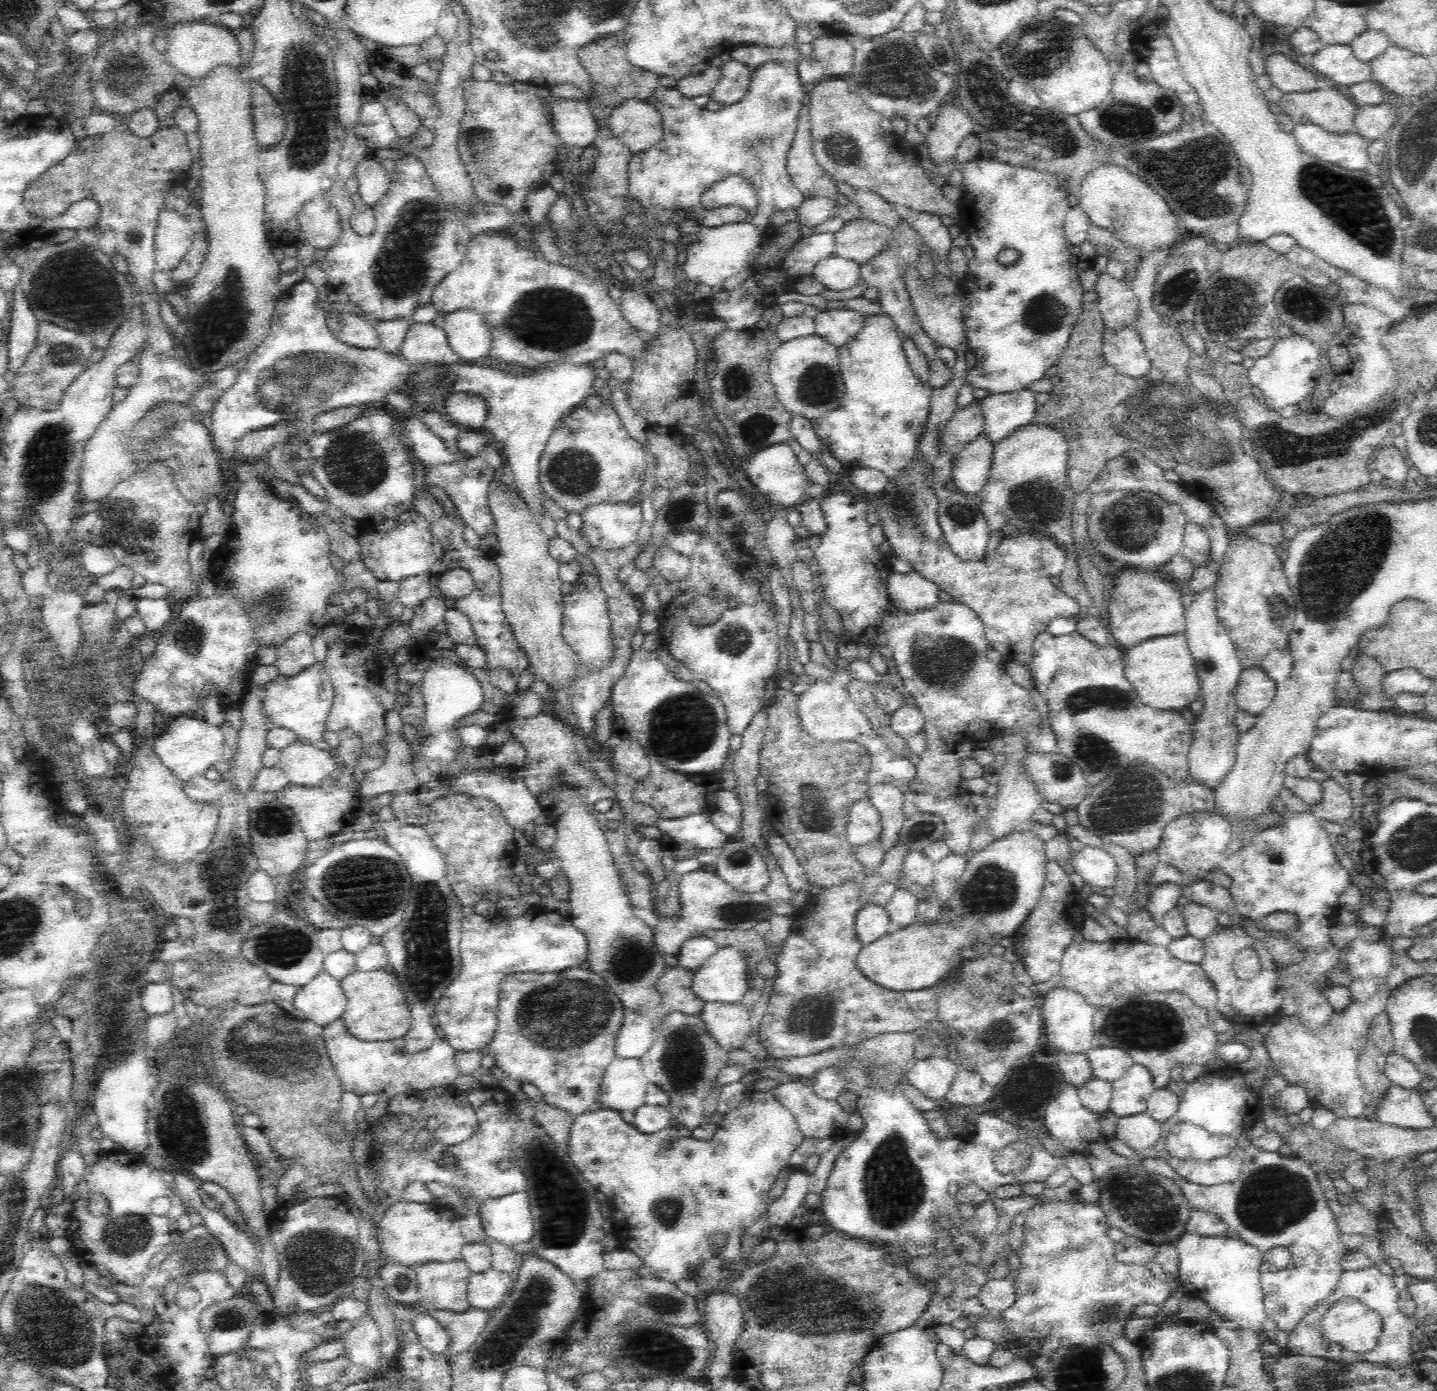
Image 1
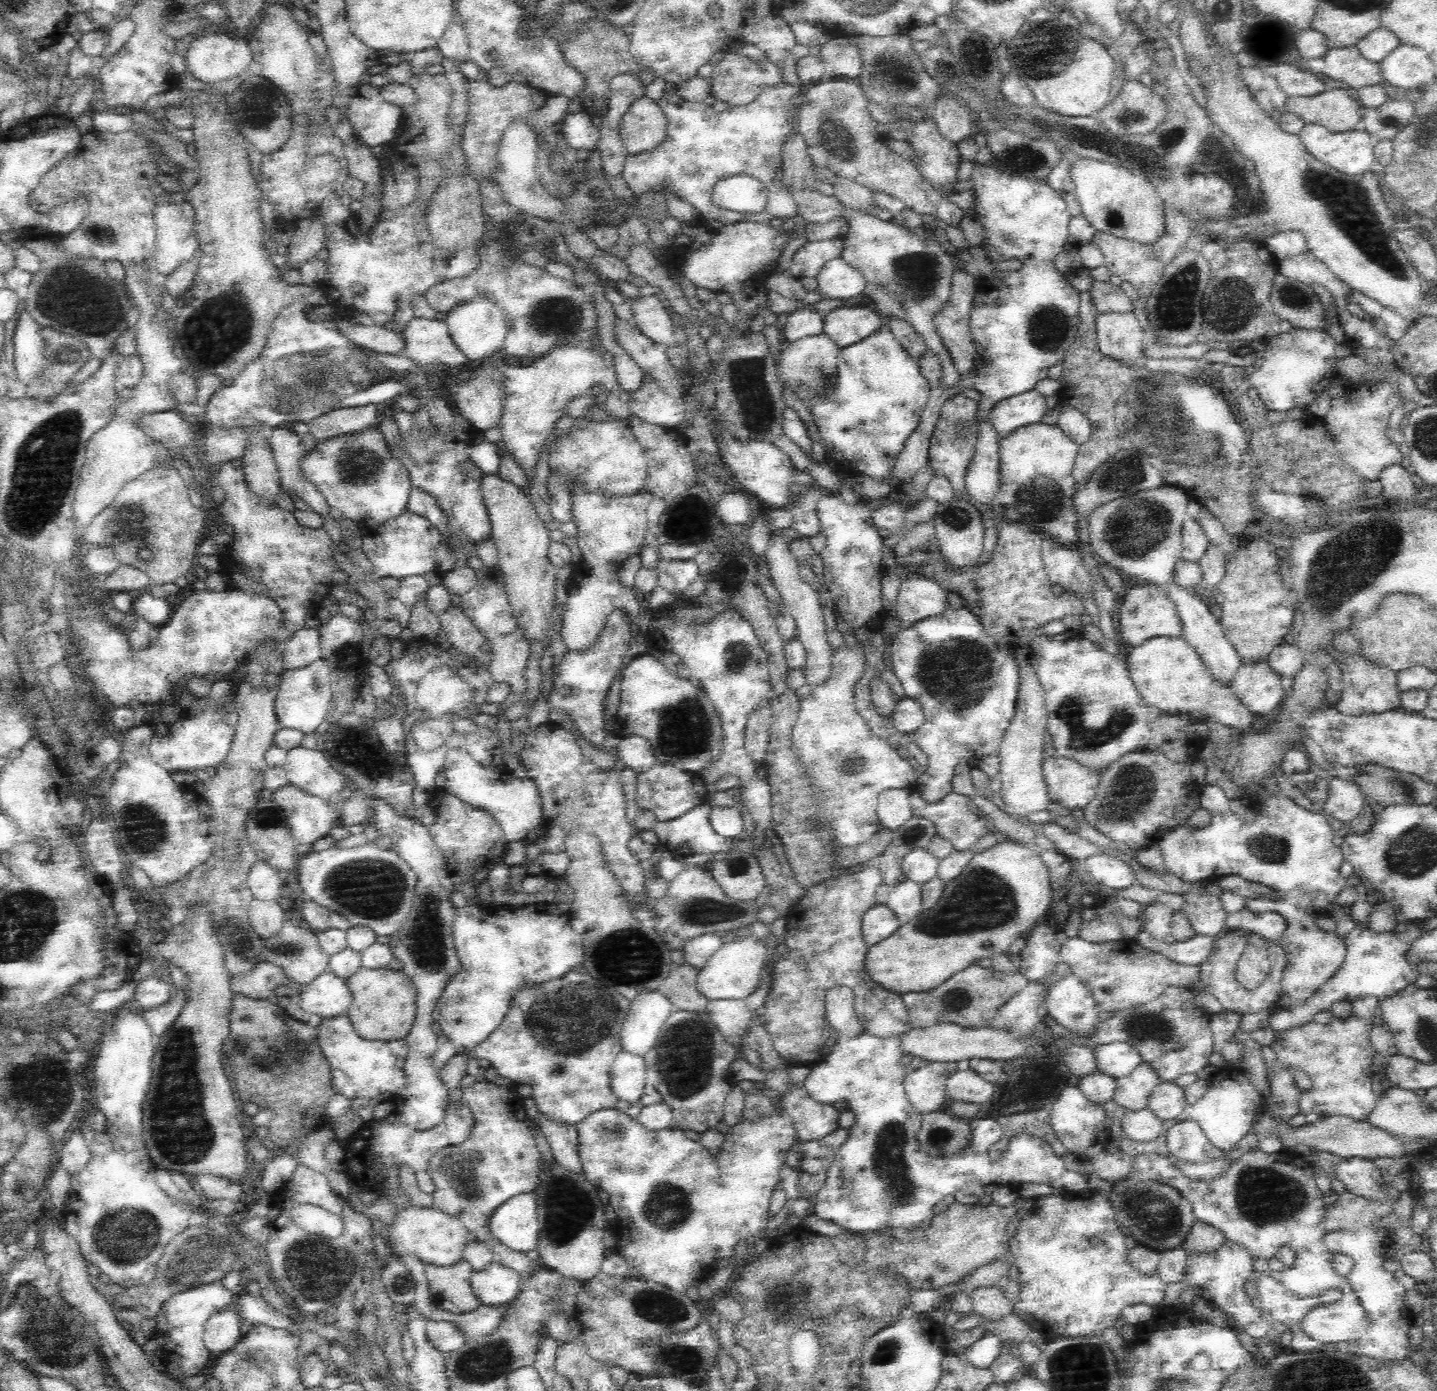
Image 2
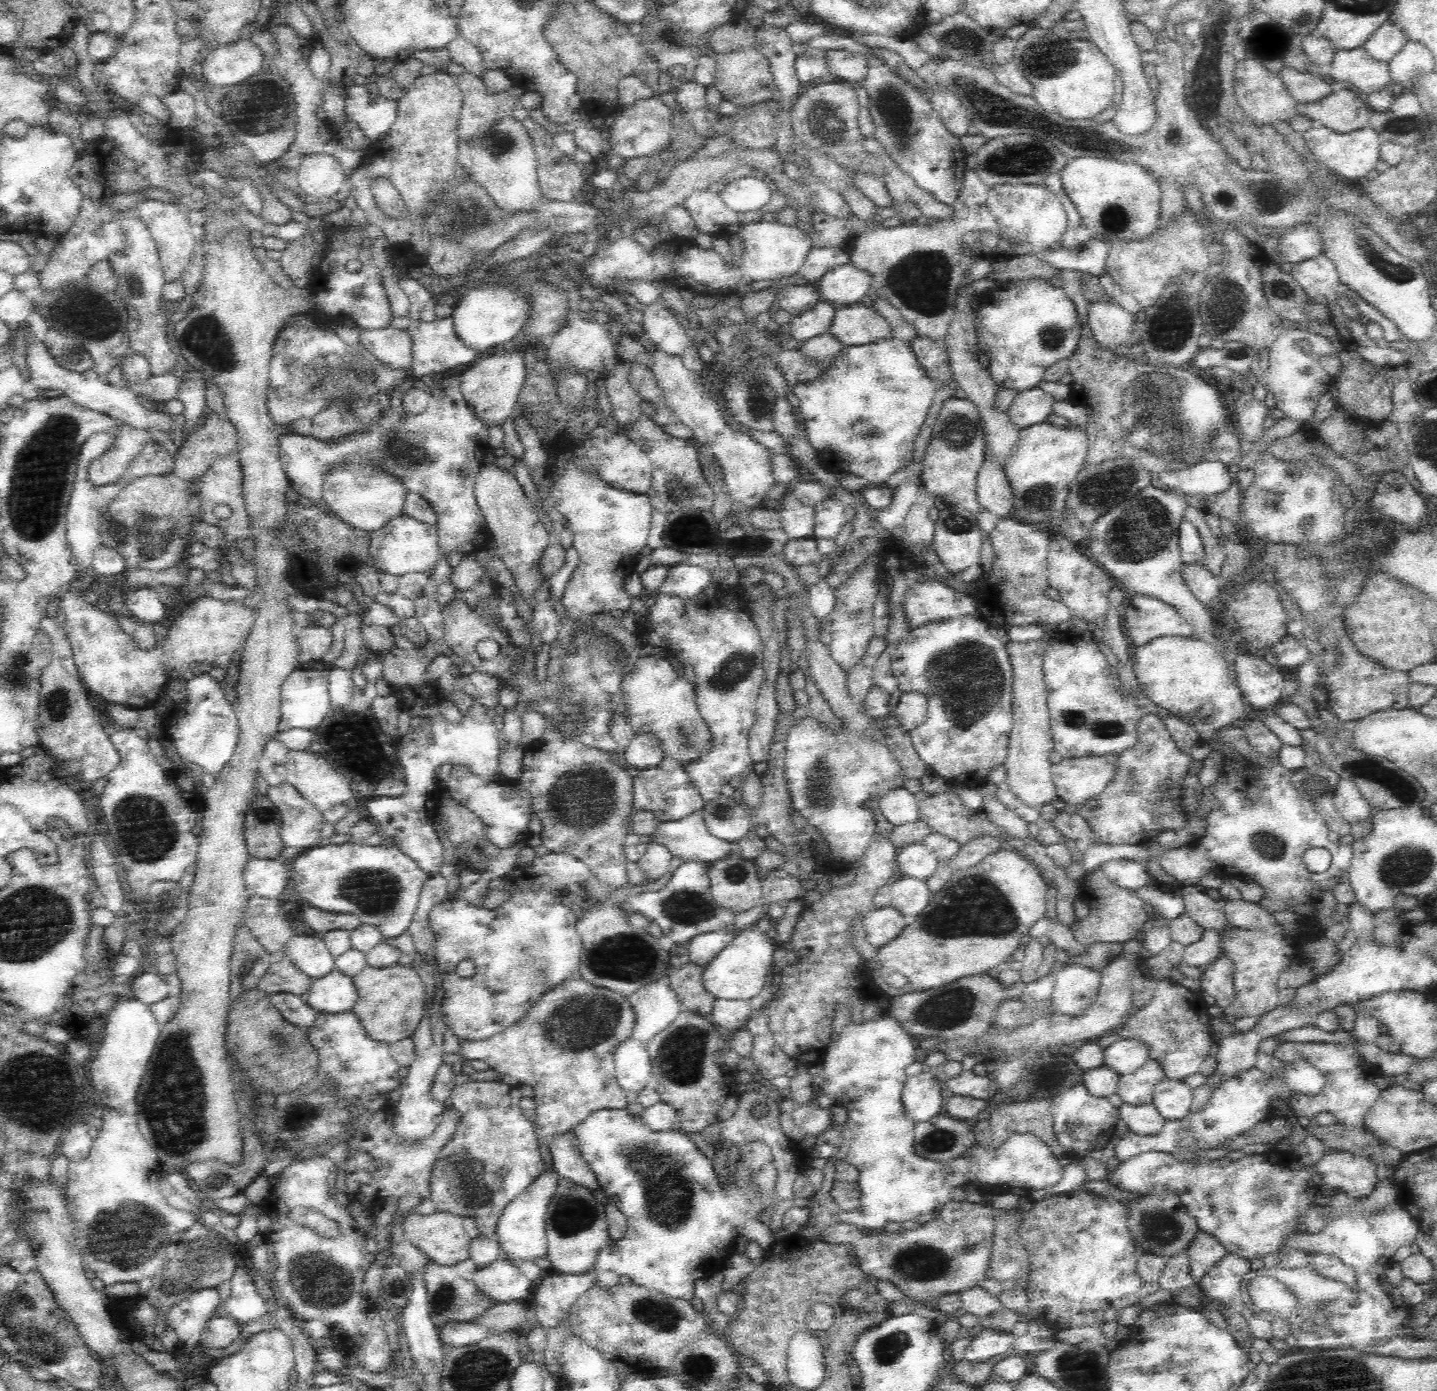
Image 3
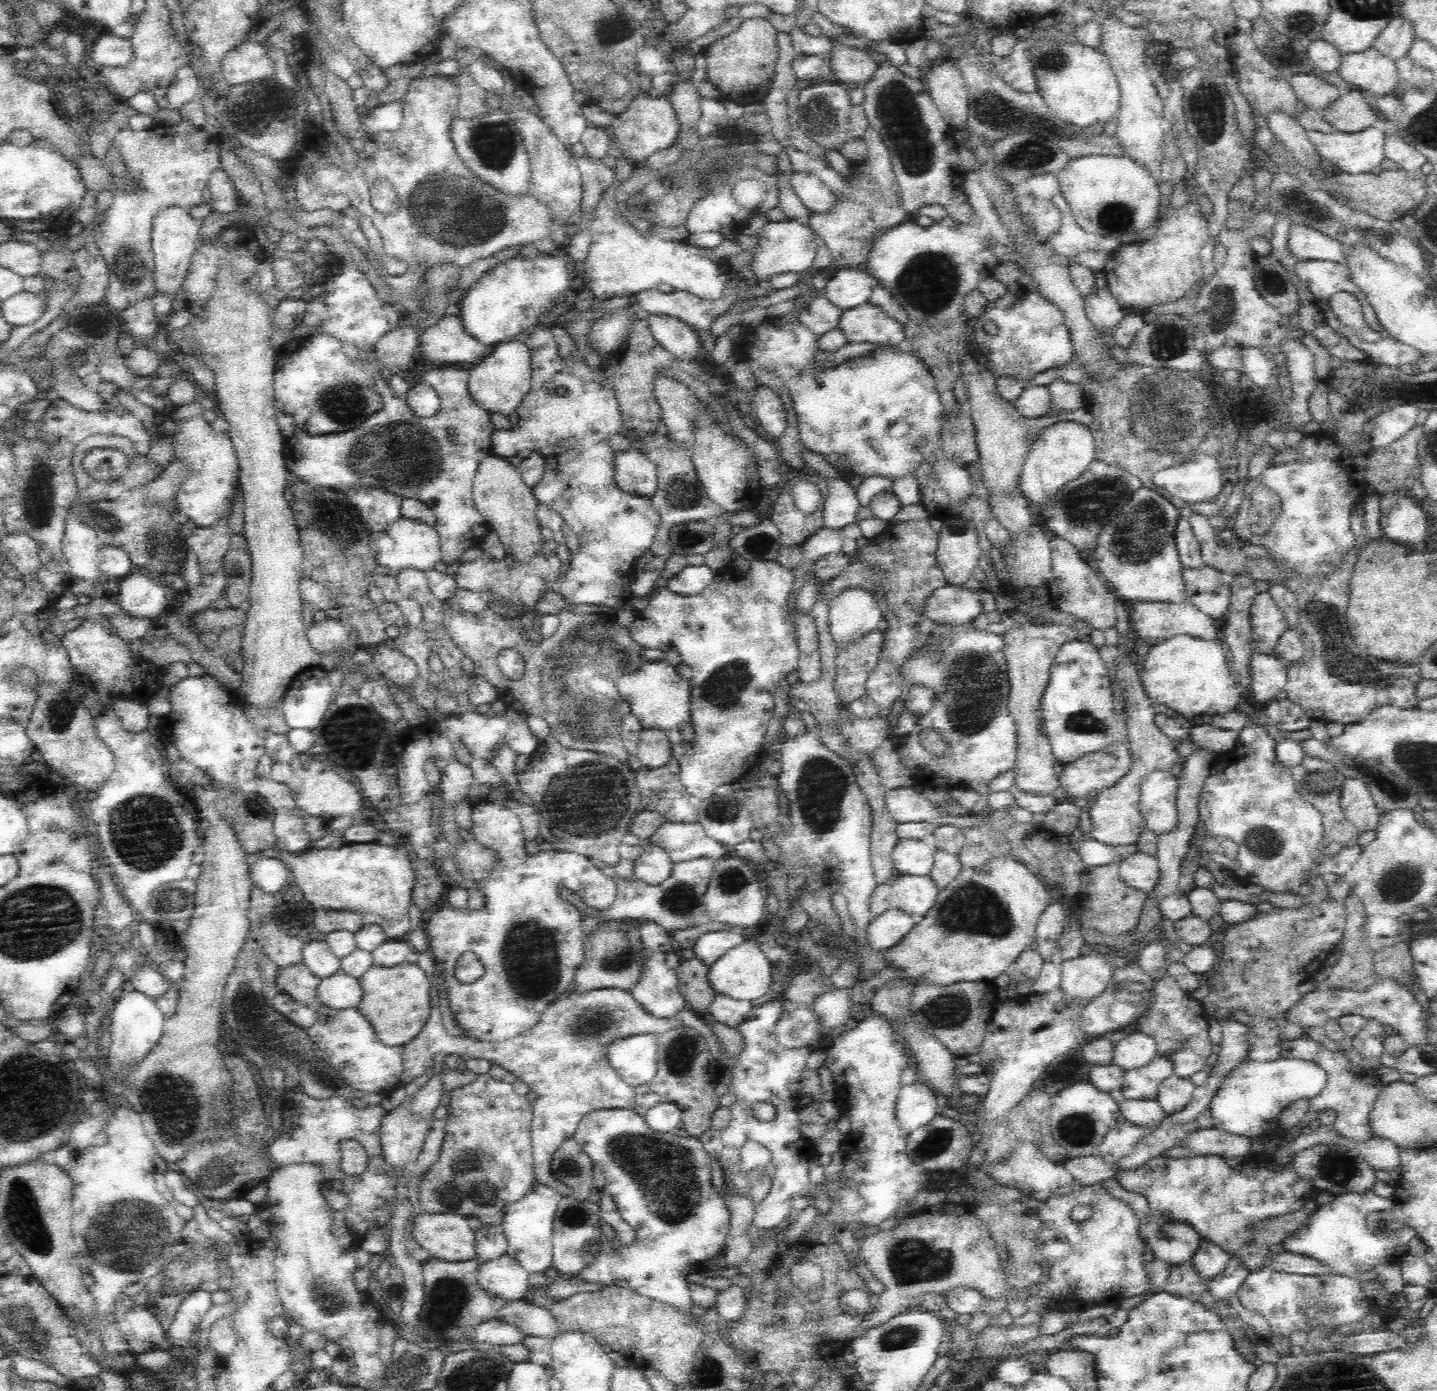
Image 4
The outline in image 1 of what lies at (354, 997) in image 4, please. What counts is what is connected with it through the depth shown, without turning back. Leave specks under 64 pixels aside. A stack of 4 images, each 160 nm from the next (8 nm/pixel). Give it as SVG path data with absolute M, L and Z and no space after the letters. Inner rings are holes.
M321 971L308 984L298 988L294 1006L306 1014L308 1020L325 1027L341 1018L347 998L340 981Z

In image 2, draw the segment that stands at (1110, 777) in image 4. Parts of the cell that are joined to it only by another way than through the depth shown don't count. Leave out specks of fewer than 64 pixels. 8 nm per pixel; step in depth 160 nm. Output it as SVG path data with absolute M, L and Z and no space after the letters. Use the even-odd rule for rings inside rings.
M1046 755L1042 760L1042 775L1048 787L1048 796L1051 802L1057 802L1066 811L1084 809L1091 802L1098 790L1100 774L1100 771L1088 768L1070 758Z

